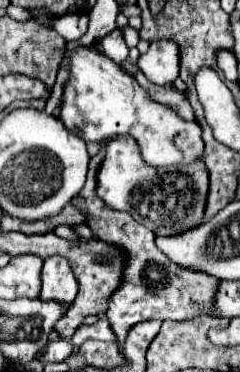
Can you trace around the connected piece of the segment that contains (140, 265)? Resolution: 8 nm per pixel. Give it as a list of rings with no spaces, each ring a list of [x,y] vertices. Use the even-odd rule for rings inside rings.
[[[110,138],[102,140],[100,152],[90,158],[88,180],[86,180],[84,188],[80,190],[80,194],[76,196],[76,200],[72,200],[72,204],[88,216],[88,226],[96,238],[118,244],[128,254],[128,264],[124,270],[124,284],[116,290],[116,294],[112,294],[112,298],[108,302],[108,312],[106,312],[110,328],[116,336],[116,342],[120,346],[124,346],[128,330],[138,322],[154,320],[154,318],[158,318],[158,320],[186,320],[186,318],[198,316],[204,308],[210,308],[220,280],[214,276],[194,272],[194,270],[184,270],[184,268],[172,264],[156,248],[154,234],[148,228],[144,228],[142,224],[136,224],[136,220],[132,220],[132,216],[128,216],[128,212],[116,212],[116,210],[108,208],[96,196],[96,172],[104,160],[108,142],[110,142]]]

